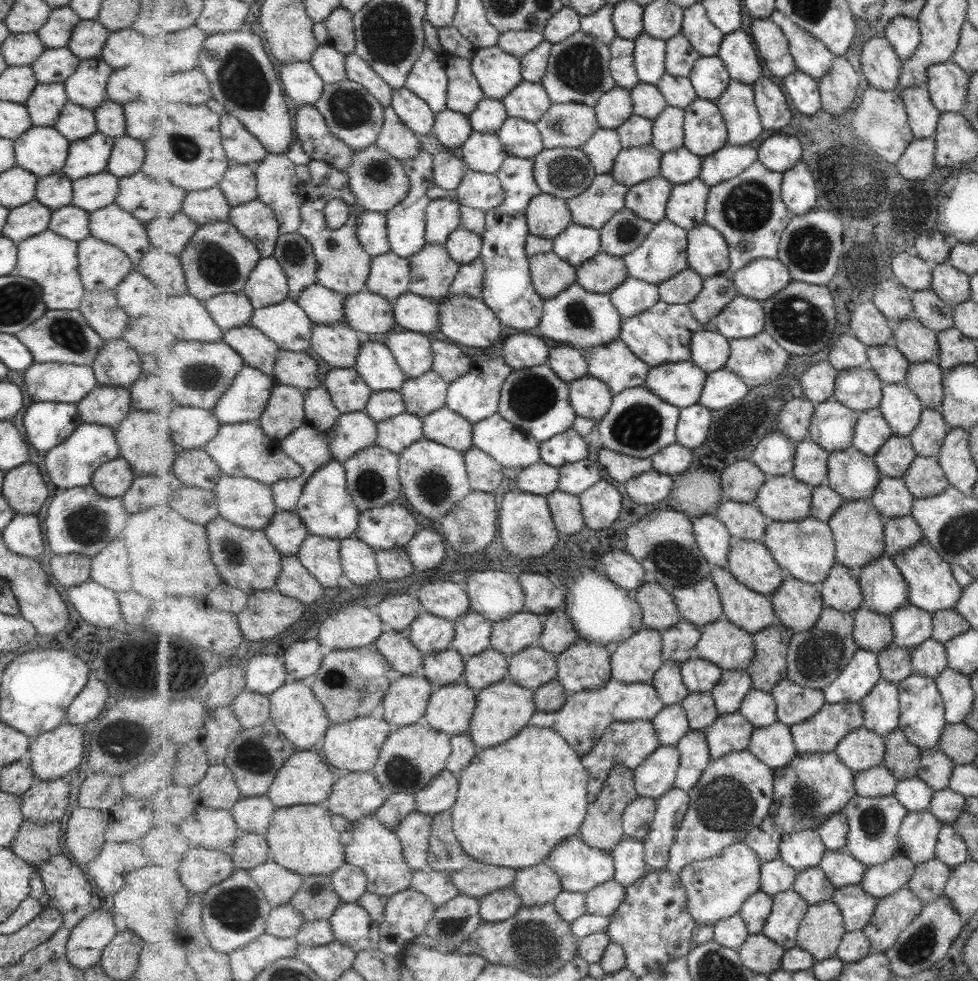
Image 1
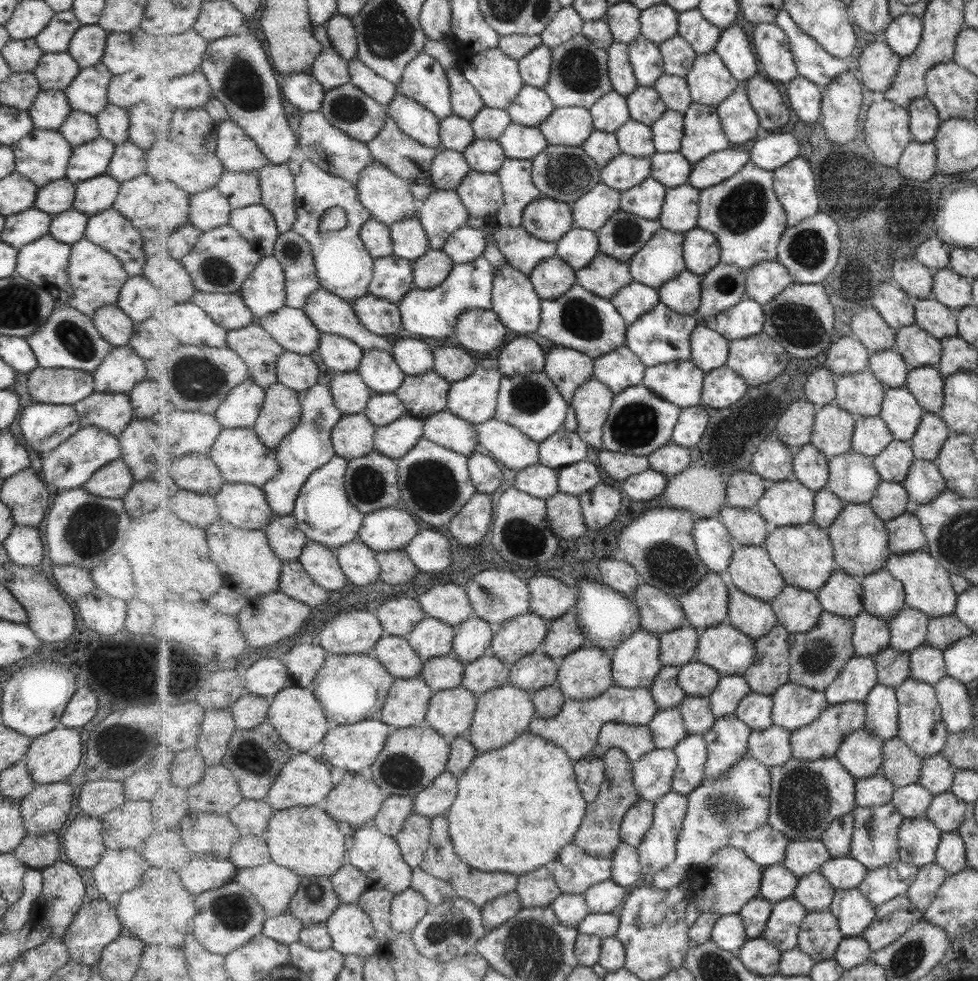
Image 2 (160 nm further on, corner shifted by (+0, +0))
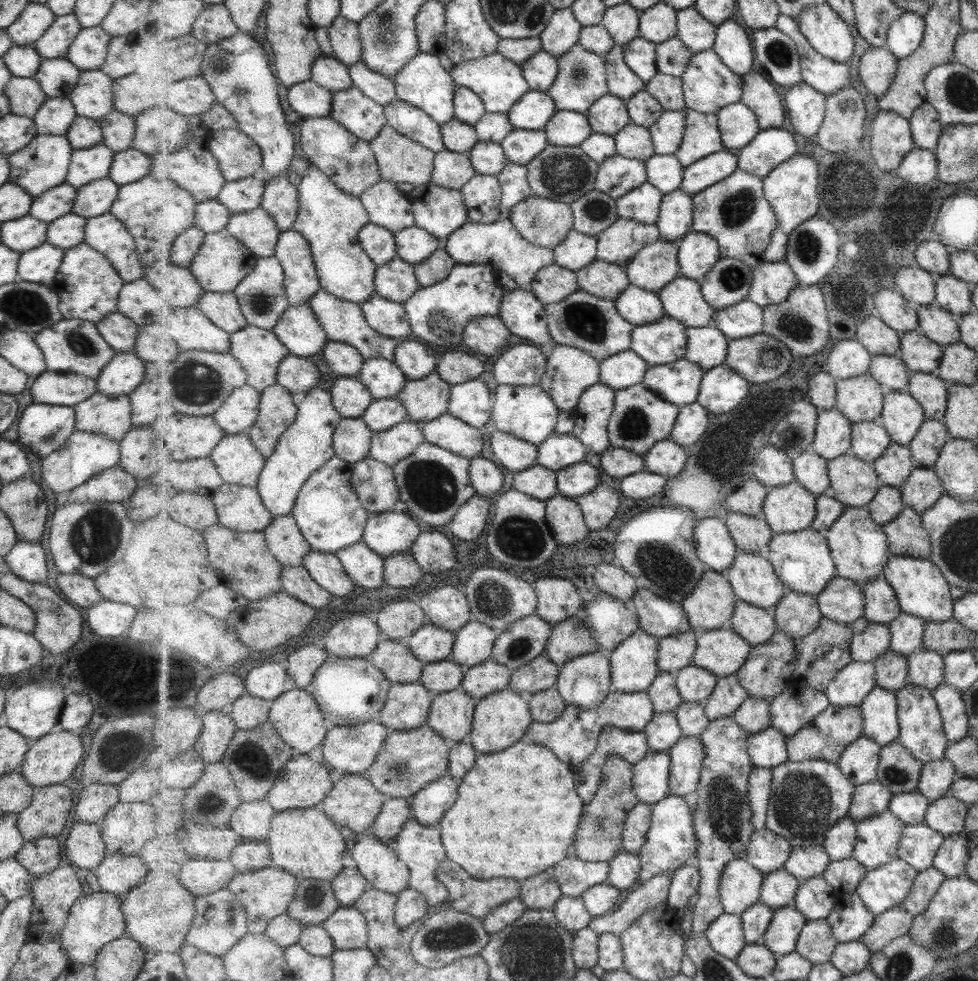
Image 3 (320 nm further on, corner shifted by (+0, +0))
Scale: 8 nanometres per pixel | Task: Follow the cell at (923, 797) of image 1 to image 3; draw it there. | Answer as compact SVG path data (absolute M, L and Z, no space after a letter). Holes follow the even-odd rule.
M919 790L895 794L890 803L890 810L894 812L905 825L915 826L924 824L928 806L931 800Z

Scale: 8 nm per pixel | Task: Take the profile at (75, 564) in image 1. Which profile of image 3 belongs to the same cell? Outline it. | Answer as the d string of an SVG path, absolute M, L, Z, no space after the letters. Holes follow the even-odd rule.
M61 574L56 577L61 592L79 608L91 608L102 601L102 596L94 585L93 579L80 574Z

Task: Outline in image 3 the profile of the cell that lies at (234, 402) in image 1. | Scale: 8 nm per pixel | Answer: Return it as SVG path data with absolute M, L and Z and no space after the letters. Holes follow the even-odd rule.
M247 384L236 388L213 414L227 435L248 433L260 415L262 392Z

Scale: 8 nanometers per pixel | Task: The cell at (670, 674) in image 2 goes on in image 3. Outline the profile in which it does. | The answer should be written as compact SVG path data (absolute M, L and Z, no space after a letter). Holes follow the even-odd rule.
M659 672L652 686L648 688L656 714L675 711L683 703L676 682L676 673Z

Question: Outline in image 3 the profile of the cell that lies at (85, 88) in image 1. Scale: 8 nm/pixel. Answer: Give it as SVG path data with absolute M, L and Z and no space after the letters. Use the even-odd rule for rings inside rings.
M99 69L80 71L78 81L68 96L76 116L98 122L113 109L113 87L109 76Z

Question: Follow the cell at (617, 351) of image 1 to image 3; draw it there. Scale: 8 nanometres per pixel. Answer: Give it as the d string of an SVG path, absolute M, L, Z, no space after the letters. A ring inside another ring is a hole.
M628 350L600 361L600 368L601 383L618 391L644 383L651 366L639 354Z

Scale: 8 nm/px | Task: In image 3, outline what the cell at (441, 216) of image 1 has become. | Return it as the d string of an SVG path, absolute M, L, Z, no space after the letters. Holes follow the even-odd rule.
M427 183L406 193L412 200L416 226L428 230L447 247L448 238L469 221L464 194L454 188Z

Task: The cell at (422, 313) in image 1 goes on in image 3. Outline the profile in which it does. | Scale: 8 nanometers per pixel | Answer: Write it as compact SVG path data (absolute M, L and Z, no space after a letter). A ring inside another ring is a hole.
M456 264L445 280L433 286L421 286L404 306L412 324L412 332L422 342L451 347L464 342L465 329L473 319L500 314L503 294L504 286L492 265Z

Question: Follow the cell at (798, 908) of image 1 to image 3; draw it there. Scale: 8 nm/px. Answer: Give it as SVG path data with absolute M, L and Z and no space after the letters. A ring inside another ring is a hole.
M795 904L776 909L764 937L764 945L771 948L778 957L795 952L801 931L807 923L806 916L799 912Z

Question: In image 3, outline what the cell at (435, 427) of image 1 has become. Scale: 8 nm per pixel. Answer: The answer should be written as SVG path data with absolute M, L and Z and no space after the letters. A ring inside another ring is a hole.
M448 412L424 424L424 435L431 444L449 449L465 458L481 456L483 435L471 424Z

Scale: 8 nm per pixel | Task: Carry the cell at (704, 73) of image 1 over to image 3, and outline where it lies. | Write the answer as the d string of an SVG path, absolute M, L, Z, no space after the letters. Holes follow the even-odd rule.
M714 49L694 53L691 63L689 63L685 74L682 76L686 108L692 108L703 114L715 114L722 108L741 101L744 95L744 80L742 77L740 74L733 72L733 69L725 64L725 61Z

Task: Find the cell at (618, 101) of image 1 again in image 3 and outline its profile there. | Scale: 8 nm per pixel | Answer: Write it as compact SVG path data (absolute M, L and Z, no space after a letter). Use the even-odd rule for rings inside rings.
M602 96L587 112L595 133L614 136L632 122L627 100L613 96Z

